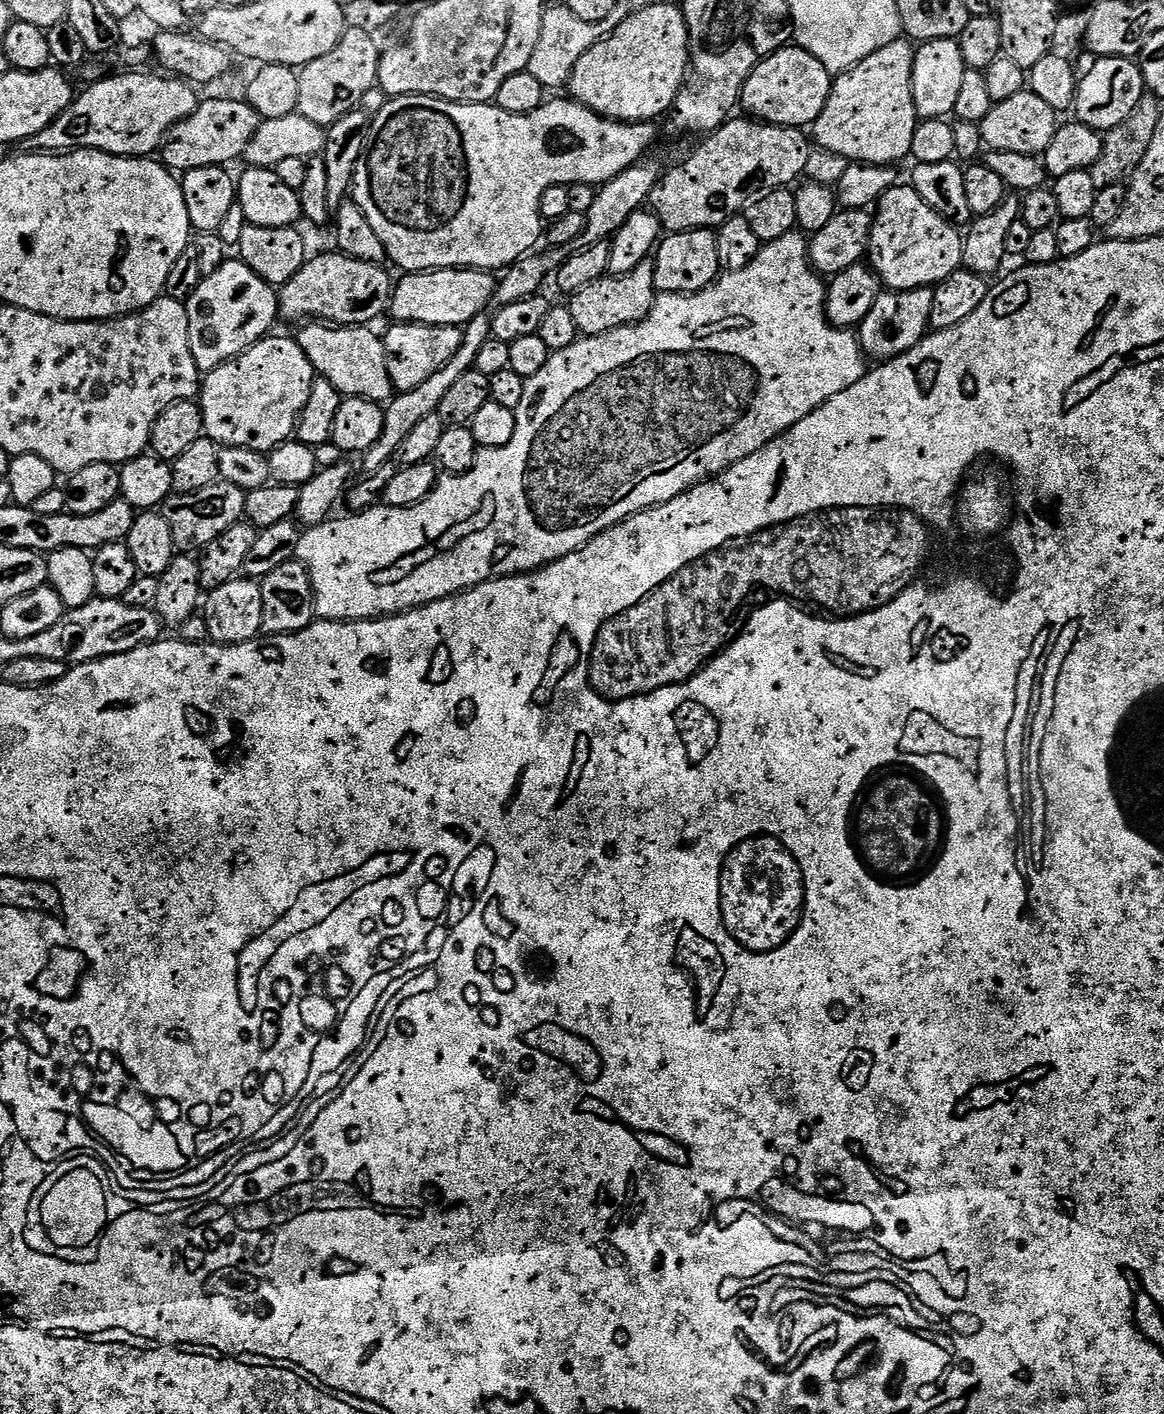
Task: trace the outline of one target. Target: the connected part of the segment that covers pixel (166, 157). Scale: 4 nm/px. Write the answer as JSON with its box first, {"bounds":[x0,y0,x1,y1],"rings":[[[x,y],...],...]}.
{"bounds":[162,99,261,174],"rings":[[[247,99],[204,100],[197,103],[194,114],[178,122],[168,132],[162,145],[162,163],[176,174],[199,168],[222,168],[232,166],[244,155],[246,146],[258,130],[261,118],[249,106]]]}

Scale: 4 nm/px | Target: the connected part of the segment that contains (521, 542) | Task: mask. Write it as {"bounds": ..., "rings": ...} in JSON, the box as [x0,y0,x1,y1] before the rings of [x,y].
{"bounds":[296,230,866,622],"rings":[[[799,230],[786,234],[777,240],[767,241],[767,243],[761,247],[758,258],[754,258],[754,262],[750,262],[750,266],[746,266],[742,270],[724,272],[715,284],[710,285],[708,288],[703,288],[701,292],[693,292],[686,296],[682,294],[670,294],[669,292],[657,295],[656,301],[652,303],[650,314],[646,319],[641,320],[640,323],[631,324],[628,328],[616,328],[612,332],[607,332],[601,336],[584,336],[583,338],[578,338],[570,346],[566,346],[566,350],[551,353],[546,362],[546,366],[542,366],[542,370],[538,370],[538,374],[529,376],[526,379],[526,394],[522,394],[522,406],[518,406],[518,410],[515,412],[516,429],[514,430],[514,438],[510,438],[510,442],[506,442],[506,446],[502,446],[501,448],[481,448],[480,453],[476,455],[474,466],[470,470],[466,470],[457,476],[451,474],[441,475],[436,481],[436,489],[422,502],[418,502],[409,508],[377,506],[368,508],[364,512],[347,514],[348,516],[342,517],[341,520],[329,518],[322,524],[313,524],[305,527],[300,533],[296,559],[308,567],[310,582],[314,586],[317,617],[319,617],[320,620],[342,620],[347,622],[350,620],[375,620],[386,616],[395,616],[402,612],[408,612],[412,608],[423,608],[425,604],[438,602],[447,596],[455,596],[457,592],[464,592],[468,588],[484,584],[487,580],[495,580],[501,576],[518,576],[521,572],[535,572],[537,568],[543,568],[545,564],[553,564],[558,558],[562,558],[571,552],[577,552],[579,548],[590,543],[599,532],[605,532],[608,528],[613,528],[615,524],[621,524],[627,516],[632,516],[635,512],[644,512],[647,508],[659,508],[660,505],[670,502],[674,498],[678,498],[683,492],[688,492],[695,484],[703,484],[704,481],[712,479],[713,476],[720,475],[721,472],[724,472],[730,466],[742,462],[742,458],[750,458],[750,454],[762,450],[762,446],[774,442],[783,432],[790,431],[795,424],[802,422],[802,418],[806,418],[806,414],[810,414],[814,410],[821,408],[826,402],[830,402],[830,398],[834,398],[834,394],[842,394],[842,390],[850,390],[850,386],[857,384],[866,374],[866,367],[864,368],[866,353],[855,331],[847,328],[836,328],[828,321],[828,315],[824,309],[826,284],[812,267],[812,261],[808,255],[809,245],[805,233]]]}

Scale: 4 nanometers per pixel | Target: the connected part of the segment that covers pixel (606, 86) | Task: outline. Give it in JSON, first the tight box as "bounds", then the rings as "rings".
{"bounds":[570,2,689,124],"rings":[[[654,2],[633,10],[601,43],[582,54],[572,71],[570,96],[613,120],[629,124],[656,122],[663,112],[673,111],[689,67],[688,27],[683,7]]]}

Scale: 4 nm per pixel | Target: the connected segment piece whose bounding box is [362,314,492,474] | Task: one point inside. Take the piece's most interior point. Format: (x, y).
(405, 410)

